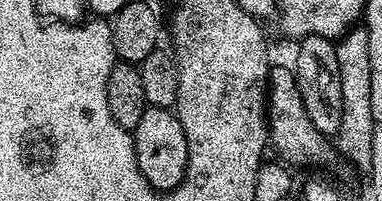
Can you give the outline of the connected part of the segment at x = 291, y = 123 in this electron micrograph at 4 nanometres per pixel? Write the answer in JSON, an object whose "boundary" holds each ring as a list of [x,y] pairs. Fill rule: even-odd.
{"boundary":[[[275,65],[270,67],[265,106],[267,138],[270,145],[272,142],[279,152],[278,157],[284,163],[291,166],[294,166],[293,164],[323,164],[330,158],[332,147],[328,139],[309,120],[304,101],[301,100],[300,89],[297,88],[294,71],[288,65],[287,67]]]}

